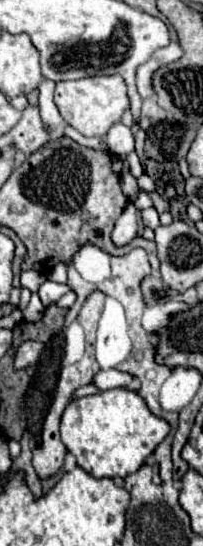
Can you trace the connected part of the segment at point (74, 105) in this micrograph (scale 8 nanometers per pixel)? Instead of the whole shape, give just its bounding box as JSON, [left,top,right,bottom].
[54,75,128,137]

